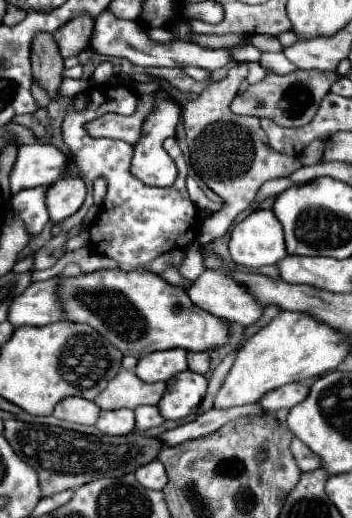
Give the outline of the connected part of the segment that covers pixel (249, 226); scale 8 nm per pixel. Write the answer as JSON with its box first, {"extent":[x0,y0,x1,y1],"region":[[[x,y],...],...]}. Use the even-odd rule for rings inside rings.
{"extent":[228,208,286,268],"region":[[[258,208],[232,228],[228,248],[234,264],[248,268],[276,264],[286,248],[282,224],[272,210]]]}

